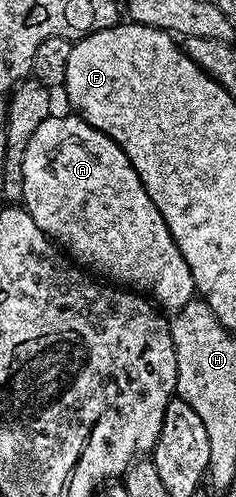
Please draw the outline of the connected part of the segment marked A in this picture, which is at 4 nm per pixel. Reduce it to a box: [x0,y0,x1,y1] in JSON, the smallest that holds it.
[22,113,197,313]

